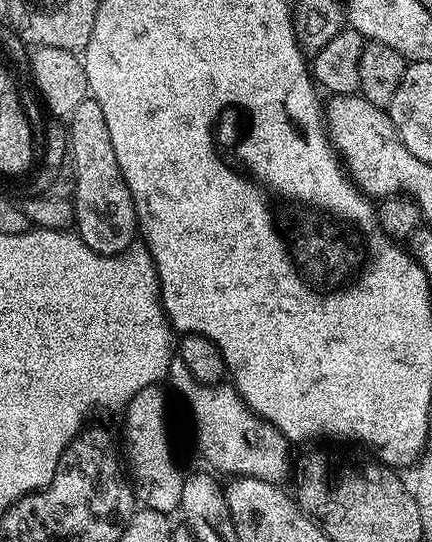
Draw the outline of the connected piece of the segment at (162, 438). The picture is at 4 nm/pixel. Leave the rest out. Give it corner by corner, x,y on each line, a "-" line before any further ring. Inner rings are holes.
159,385
145,387
137,391
137,395
133,395
133,399
125,406
127,413
125,461
129,466
138,500
146,508
171,515
174,514
173,511
179,509
181,503
185,469
179,466
179,461
171,450
171,437
167,434
167,397
161,390

